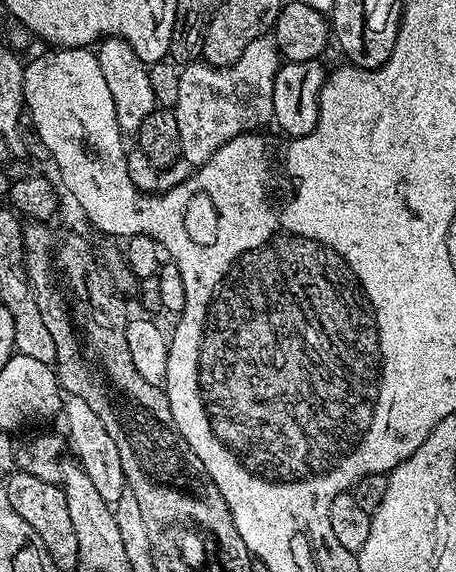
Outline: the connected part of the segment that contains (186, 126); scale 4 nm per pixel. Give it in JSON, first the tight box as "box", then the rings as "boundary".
{"box":[174,36,282,168],"boundary":[[[252,36],[248,38],[246,48],[232,66],[209,66],[203,60],[185,65],[180,70],[178,80],[178,100],[174,107],[178,128],[179,157],[195,168],[206,164],[222,144],[234,140],[243,134],[263,131],[267,122],[273,121],[274,112],[274,80],[282,65],[279,50],[275,41],[268,36]]]}

